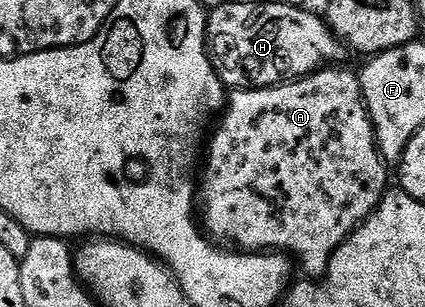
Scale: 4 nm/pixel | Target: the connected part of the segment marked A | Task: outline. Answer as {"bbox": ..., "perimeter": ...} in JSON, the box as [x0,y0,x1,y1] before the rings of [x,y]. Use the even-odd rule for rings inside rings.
{"bbox":[199,66,391,278],"perimeter":[[[329,66],[326,67],[324,70],[315,72],[313,73],[312,76],[304,76],[300,80],[294,80],[292,82],[286,82],[278,87],[275,88],[256,88],[254,90],[237,90],[232,93],[228,97],[227,100],[227,107],[224,109],[223,112],[223,117],[225,118],[222,120],[221,125],[220,122],[216,125],[217,128],[217,133],[216,128],[215,131],[212,133],[213,136],[213,141],[212,136],[211,139],[208,141],[207,144],[207,152],[209,148],[209,157],[206,158],[204,157],[203,160],[203,168],[205,164],[205,181],[202,182],[200,181],[199,184],[199,212],[201,215],[201,212],[203,215],[205,215],[205,224],[203,220],[203,228],[206,233],[218,245],[221,246],[236,246],[238,249],[251,252],[254,254],[265,254],[265,253],[273,253],[273,254],[288,254],[296,263],[299,265],[301,263],[301,268],[303,271],[306,272],[307,275],[306,277],[309,278],[320,278],[324,276],[325,272],[329,268],[329,260],[333,256],[333,252],[339,247],[339,245],[348,238],[348,236],[352,232],[356,232],[358,228],[361,227],[362,224],[365,223],[365,219],[371,215],[377,207],[381,204],[382,198],[385,196],[385,193],[389,191],[391,187],[391,181],[389,181],[389,172],[391,172],[390,165],[385,163],[385,160],[381,157],[381,152],[377,148],[377,134],[375,130],[373,129],[373,122],[371,118],[369,117],[369,110],[367,106],[365,105],[365,95],[363,94],[363,90],[361,89],[361,78],[360,75],[356,71],[353,72],[344,72],[344,67],[341,66]]]}

